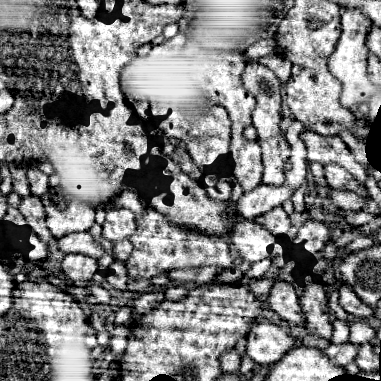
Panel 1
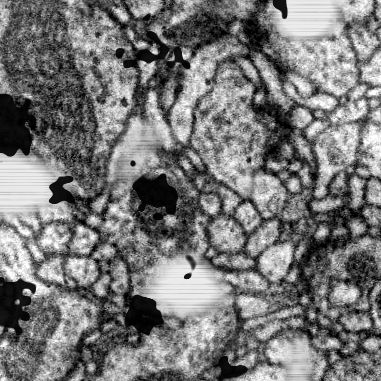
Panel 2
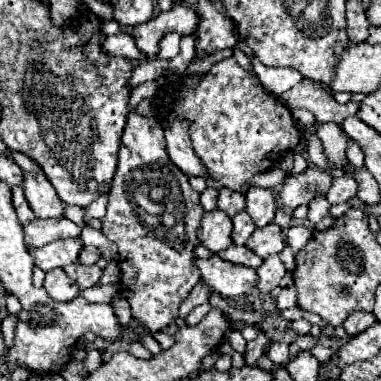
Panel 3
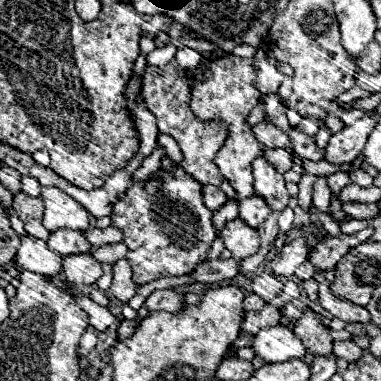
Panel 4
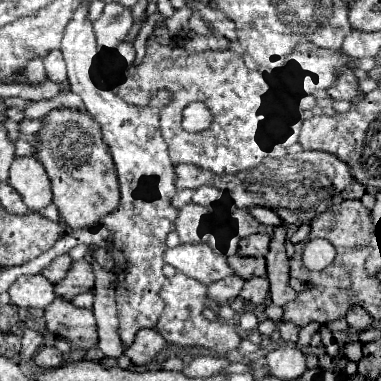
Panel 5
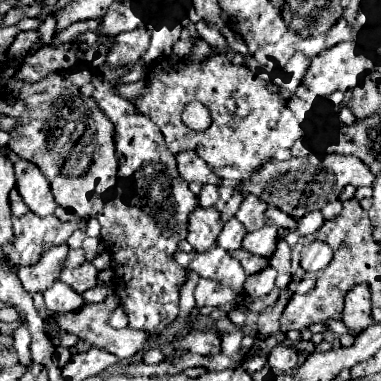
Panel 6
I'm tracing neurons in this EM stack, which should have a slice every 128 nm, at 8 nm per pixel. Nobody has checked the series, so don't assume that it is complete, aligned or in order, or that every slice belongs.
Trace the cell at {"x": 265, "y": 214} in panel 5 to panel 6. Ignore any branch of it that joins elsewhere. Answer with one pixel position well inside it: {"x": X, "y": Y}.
{"x": 281, "y": 218}

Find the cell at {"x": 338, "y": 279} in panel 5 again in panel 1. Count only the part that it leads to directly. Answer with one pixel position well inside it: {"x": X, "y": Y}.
{"x": 374, "y": 273}

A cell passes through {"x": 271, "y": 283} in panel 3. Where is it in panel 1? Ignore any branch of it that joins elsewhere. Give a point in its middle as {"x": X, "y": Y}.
{"x": 314, "y": 234}

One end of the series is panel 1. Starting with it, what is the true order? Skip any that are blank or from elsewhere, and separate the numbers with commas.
1, 4, 2, 3, 6, 5

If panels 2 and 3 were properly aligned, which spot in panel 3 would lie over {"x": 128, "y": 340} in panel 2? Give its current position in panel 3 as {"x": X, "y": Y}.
{"x": 128, "y": 340}

